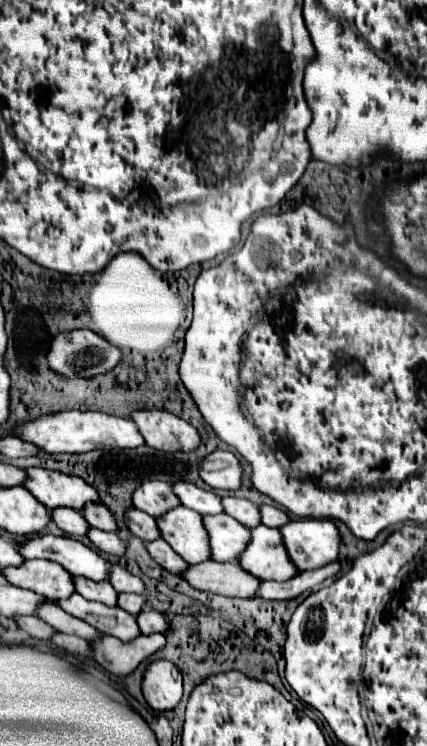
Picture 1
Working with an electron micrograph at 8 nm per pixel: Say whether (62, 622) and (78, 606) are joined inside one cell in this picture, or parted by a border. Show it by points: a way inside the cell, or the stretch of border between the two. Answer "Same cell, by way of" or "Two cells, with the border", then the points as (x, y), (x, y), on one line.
Two cells, with the border (55, 602), (65, 612), (96, 627), (103, 636)

